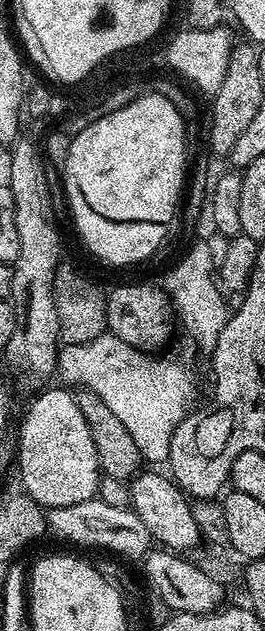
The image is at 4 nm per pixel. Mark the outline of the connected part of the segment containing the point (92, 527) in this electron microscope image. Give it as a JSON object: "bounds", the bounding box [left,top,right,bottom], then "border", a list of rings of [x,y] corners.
{"bounds":[46,497,153,561],"border":[[[98,497],[73,503],[70,507],[53,508],[46,514],[48,526],[53,533],[55,531],[63,540],[81,547],[99,547],[139,561],[150,552],[153,545],[150,529],[145,527],[133,509],[112,507]]]}

